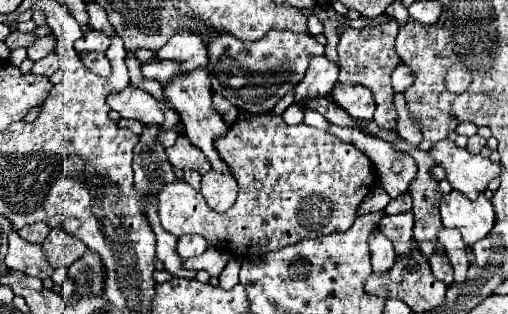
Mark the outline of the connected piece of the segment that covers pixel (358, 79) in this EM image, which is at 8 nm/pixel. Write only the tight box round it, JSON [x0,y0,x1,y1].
[337,17,401,133]

